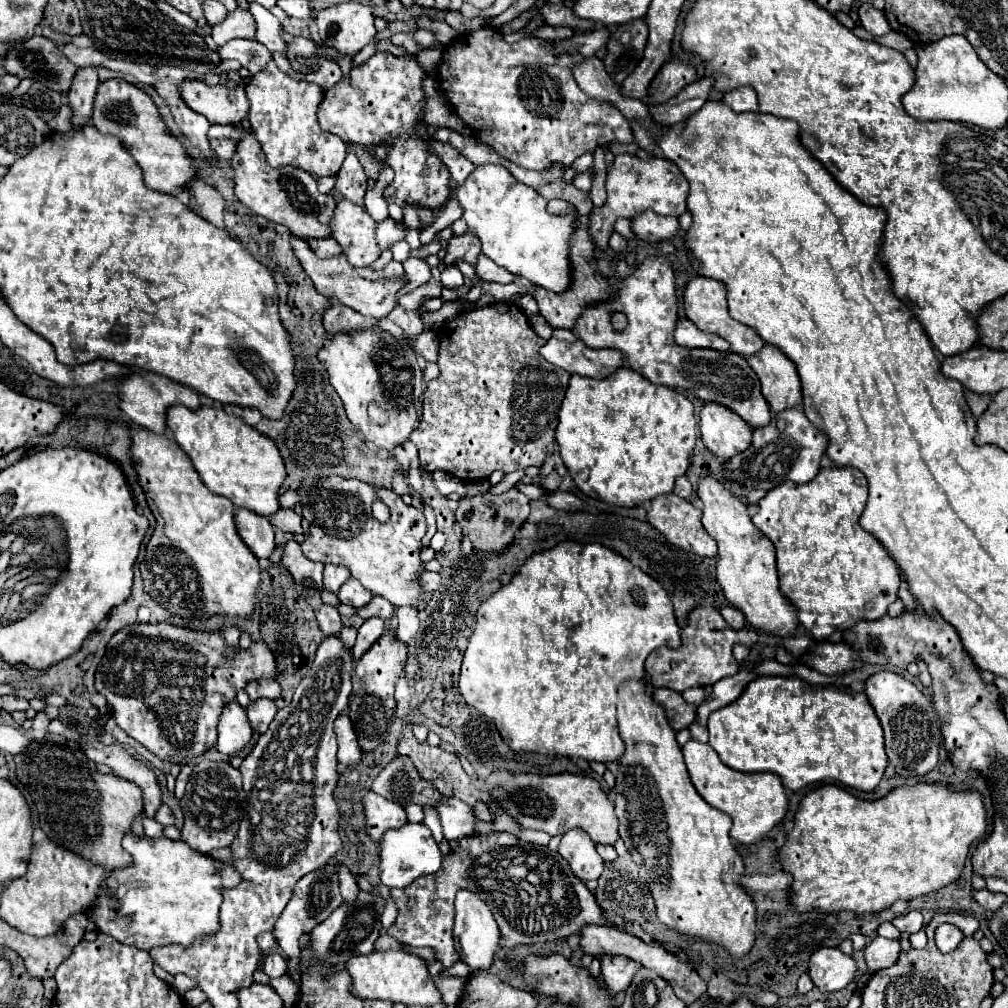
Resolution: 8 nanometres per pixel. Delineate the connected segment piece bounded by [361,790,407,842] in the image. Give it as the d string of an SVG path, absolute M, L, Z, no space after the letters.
M373 790L365 792L361 802L363 802L367 834L375 842L383 836L385 830L399 828L399 826L403 826L407 822L405 816L403 816L403 808L399 804L375 794Z

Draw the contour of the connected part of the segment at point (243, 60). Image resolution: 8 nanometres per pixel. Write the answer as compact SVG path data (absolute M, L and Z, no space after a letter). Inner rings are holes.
M231 40L217 48L217 54L221 58L233 58L243 68L249 70L251 76L255 76L269 60L271 52L263 46L259 46L255 40Z

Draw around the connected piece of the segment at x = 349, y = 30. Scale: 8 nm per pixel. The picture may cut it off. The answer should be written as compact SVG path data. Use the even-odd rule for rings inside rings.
M343 2L325 8L317 12L315 22L323 44L349 56L355 56L363 46L373 42L377 34L371 8L361 2Z

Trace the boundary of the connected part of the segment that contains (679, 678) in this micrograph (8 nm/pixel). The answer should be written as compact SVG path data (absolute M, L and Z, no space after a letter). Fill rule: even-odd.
M697 606L687 616L687 626L681 630L681 646L679 648L657 648L647 656L647 676L655 688L669 688L675 692L683 692L687 688L699 688L699 686L711 686L717 680L725 676L733 676L739 670L739 664L735 662L731 648L737 642L743 642L745 646L757 642L757 630L753 632L749 628L735 630L727 626L723 616L713 606Z

